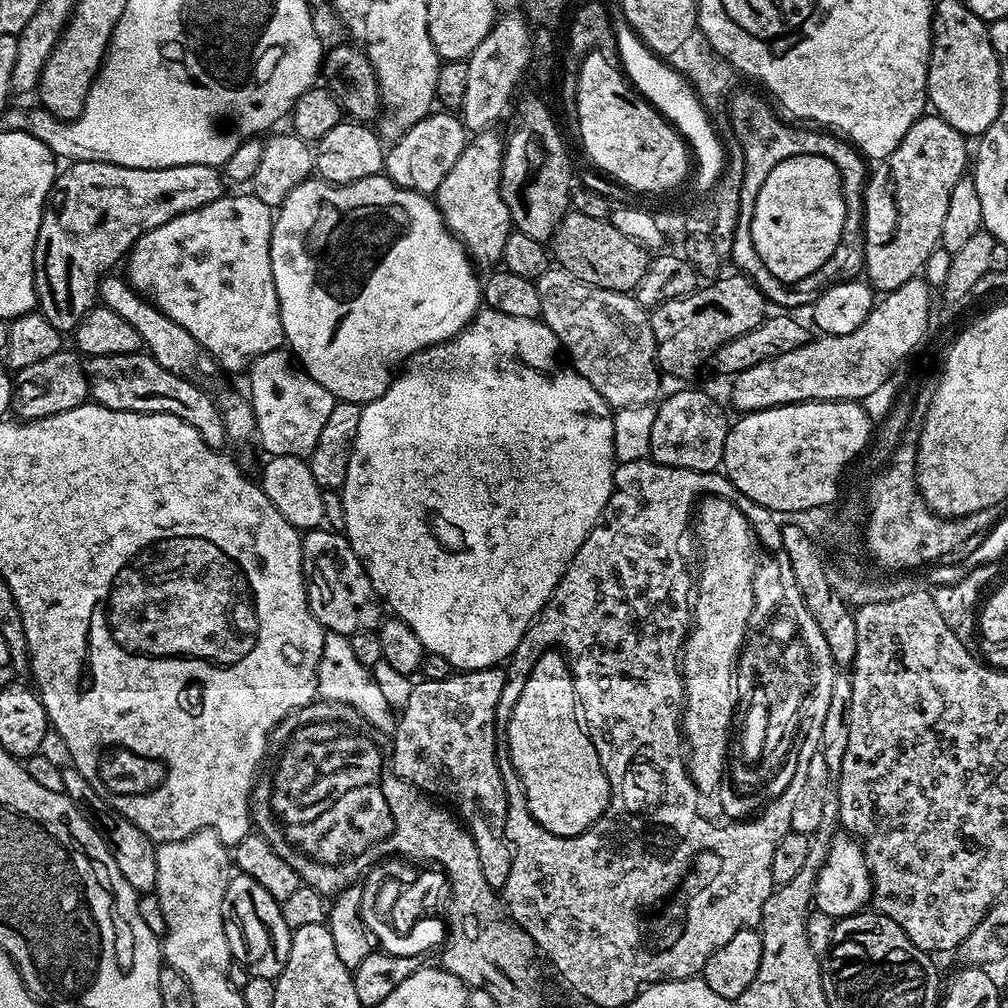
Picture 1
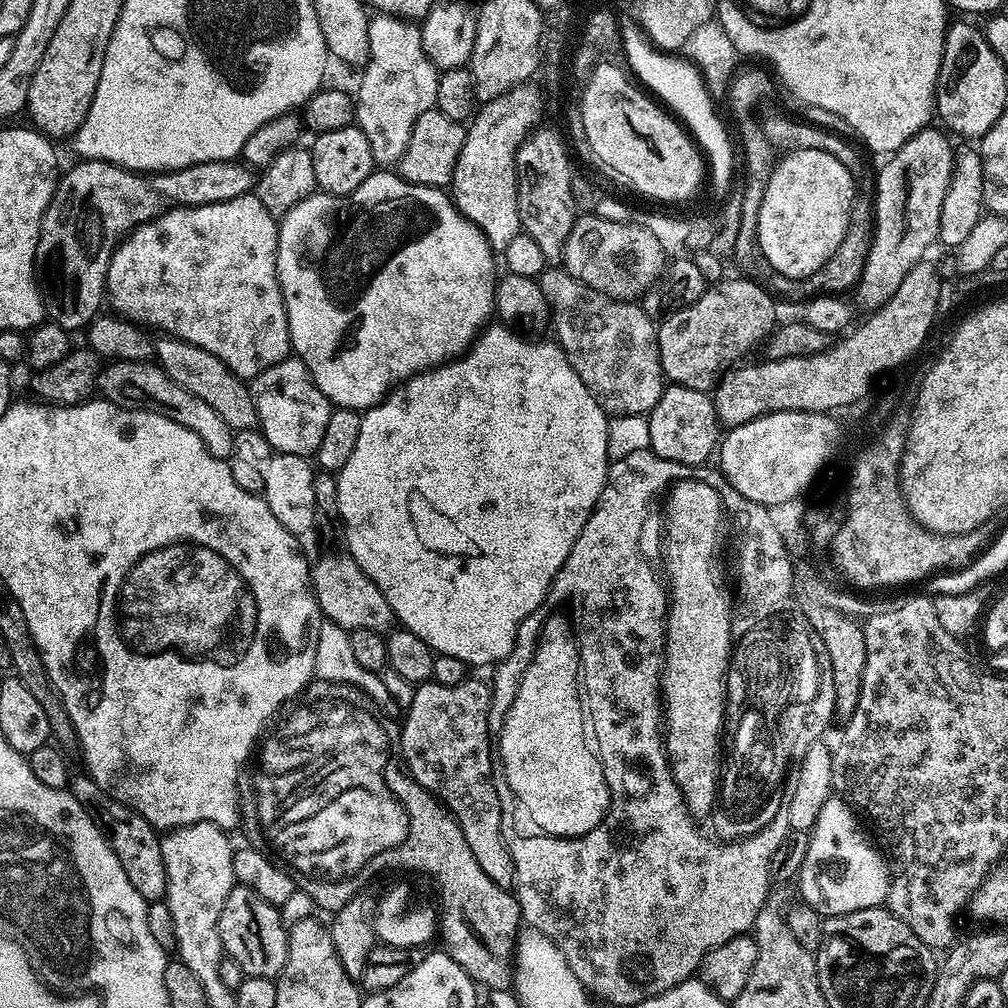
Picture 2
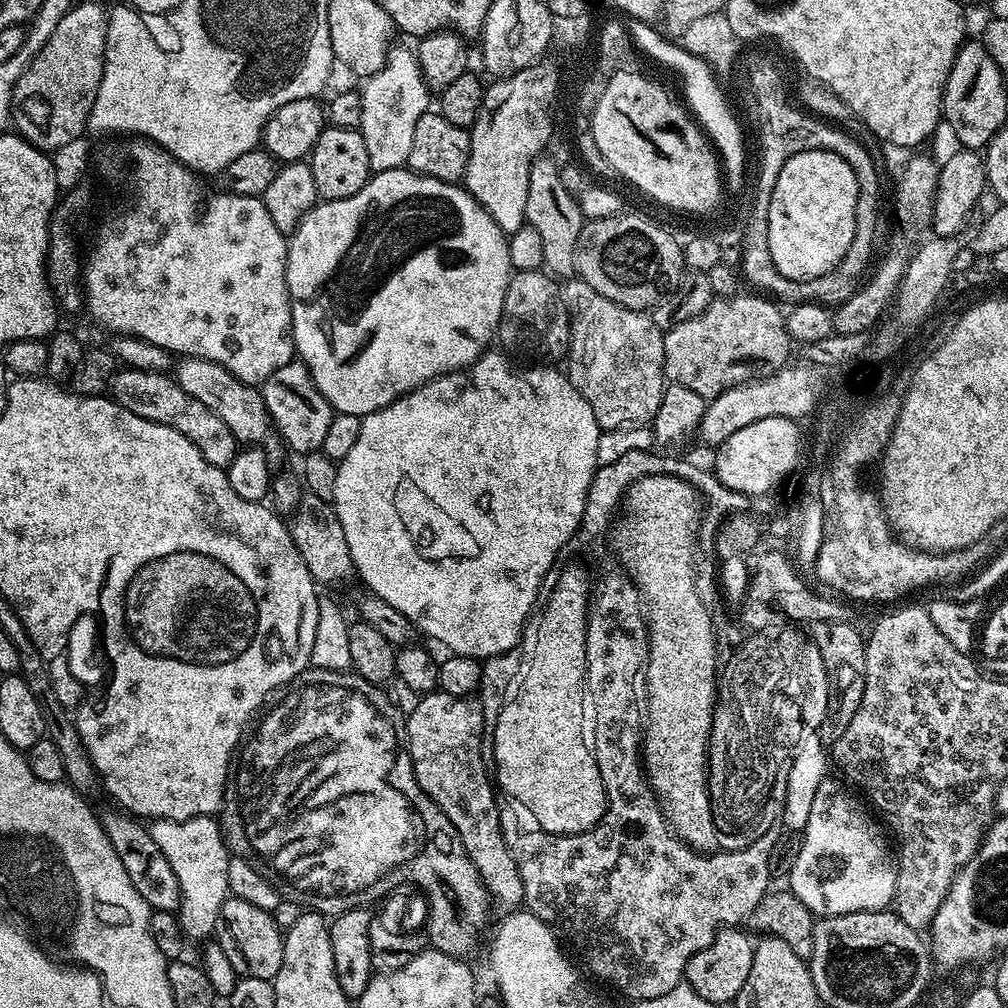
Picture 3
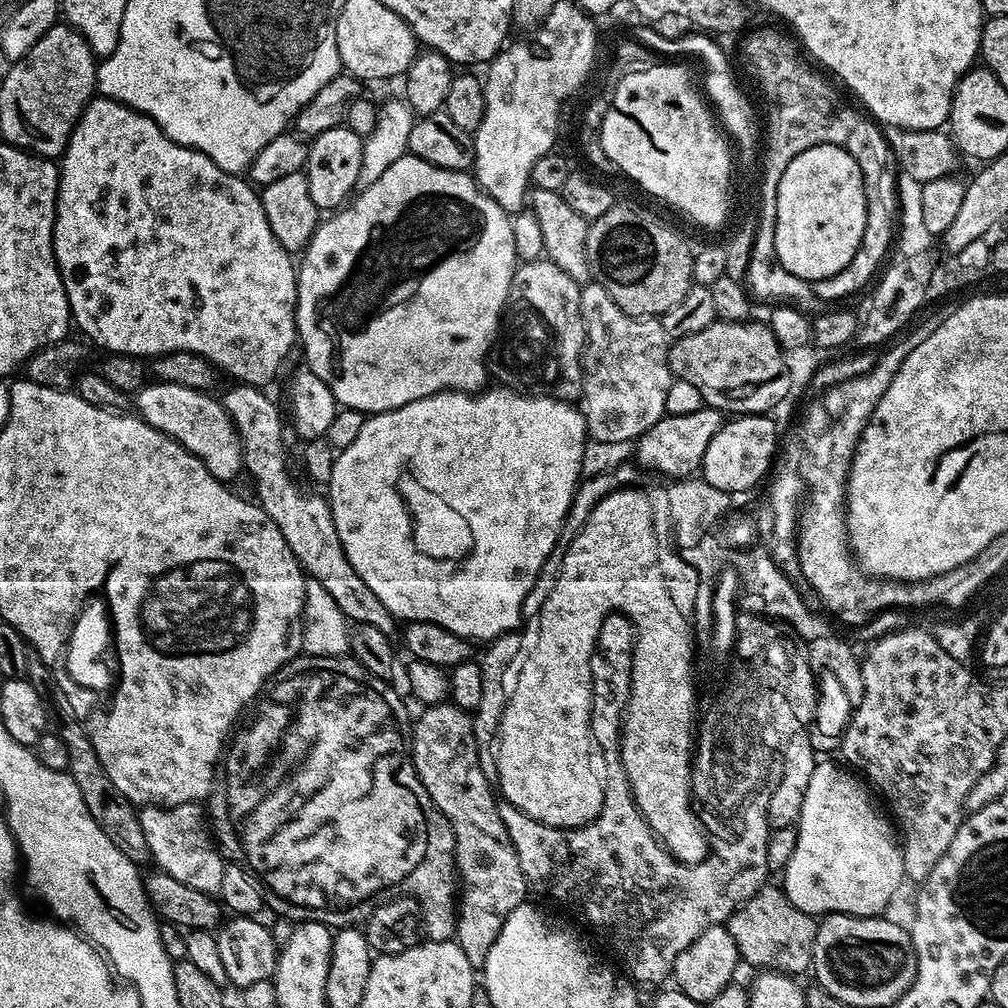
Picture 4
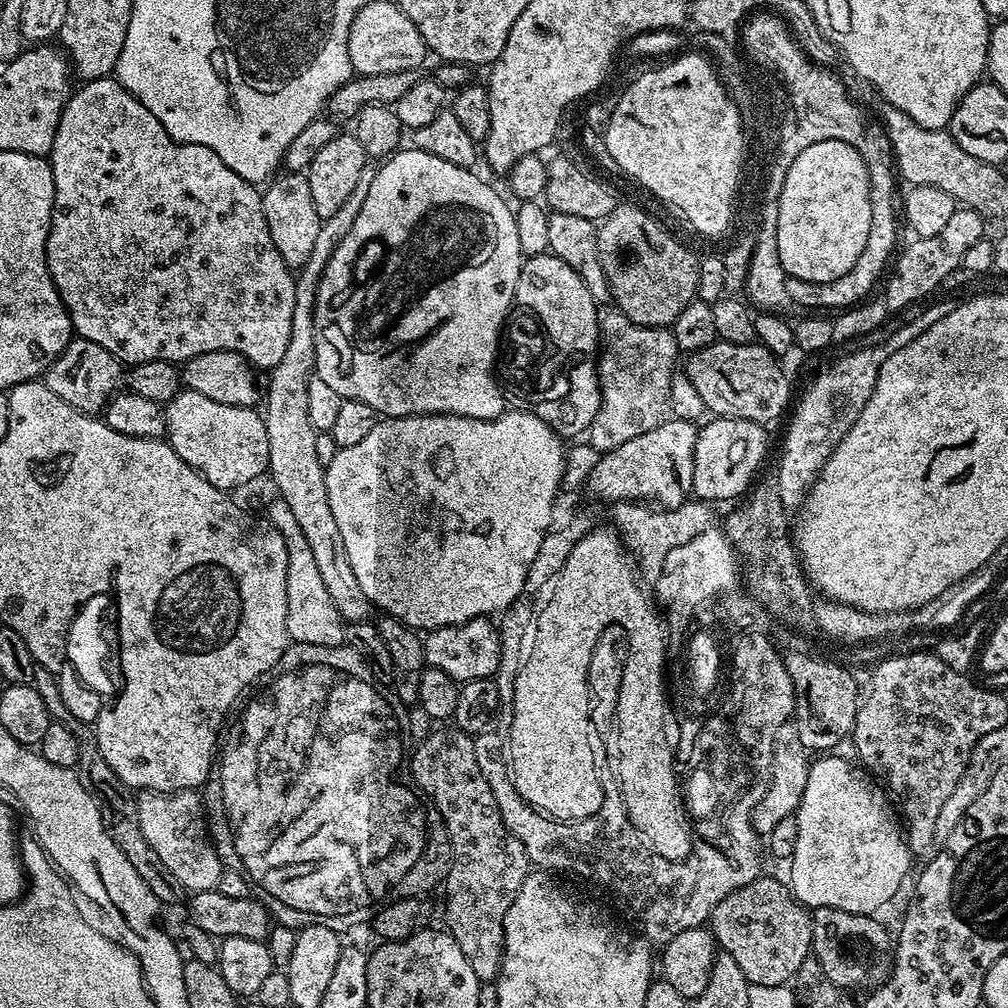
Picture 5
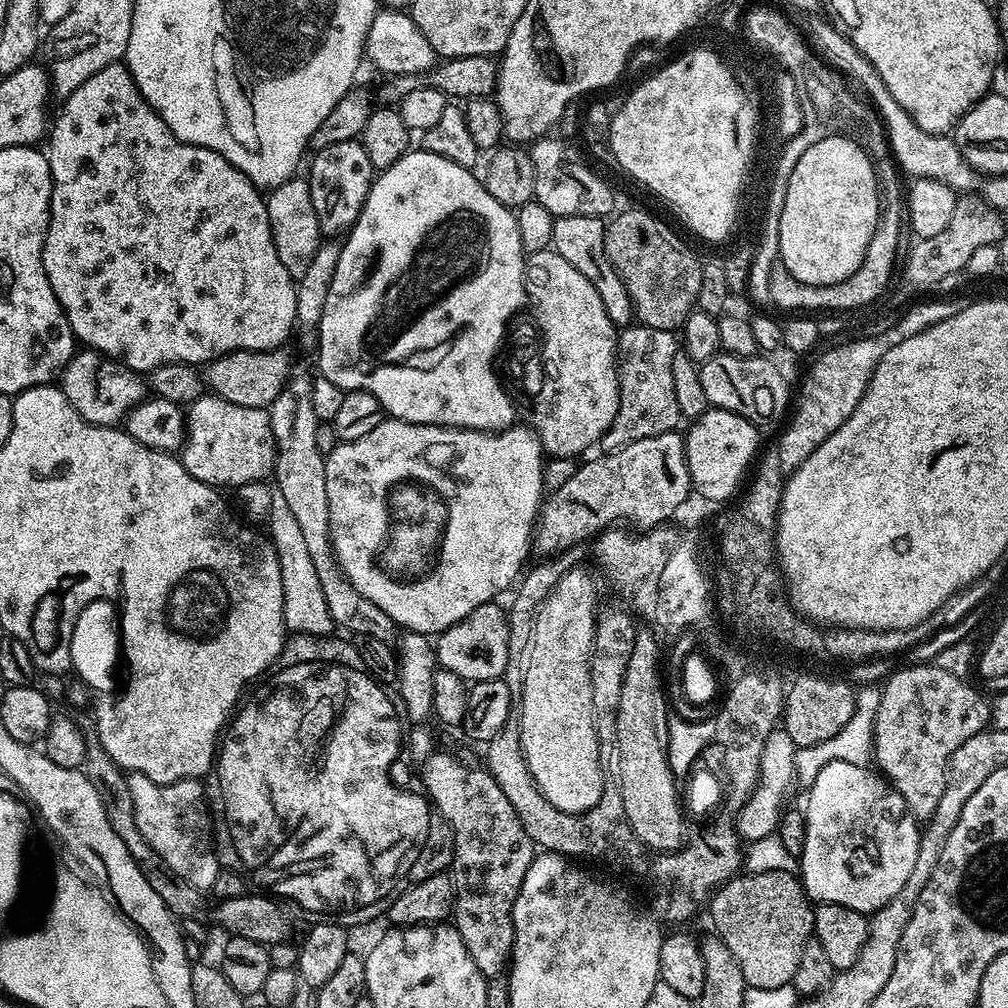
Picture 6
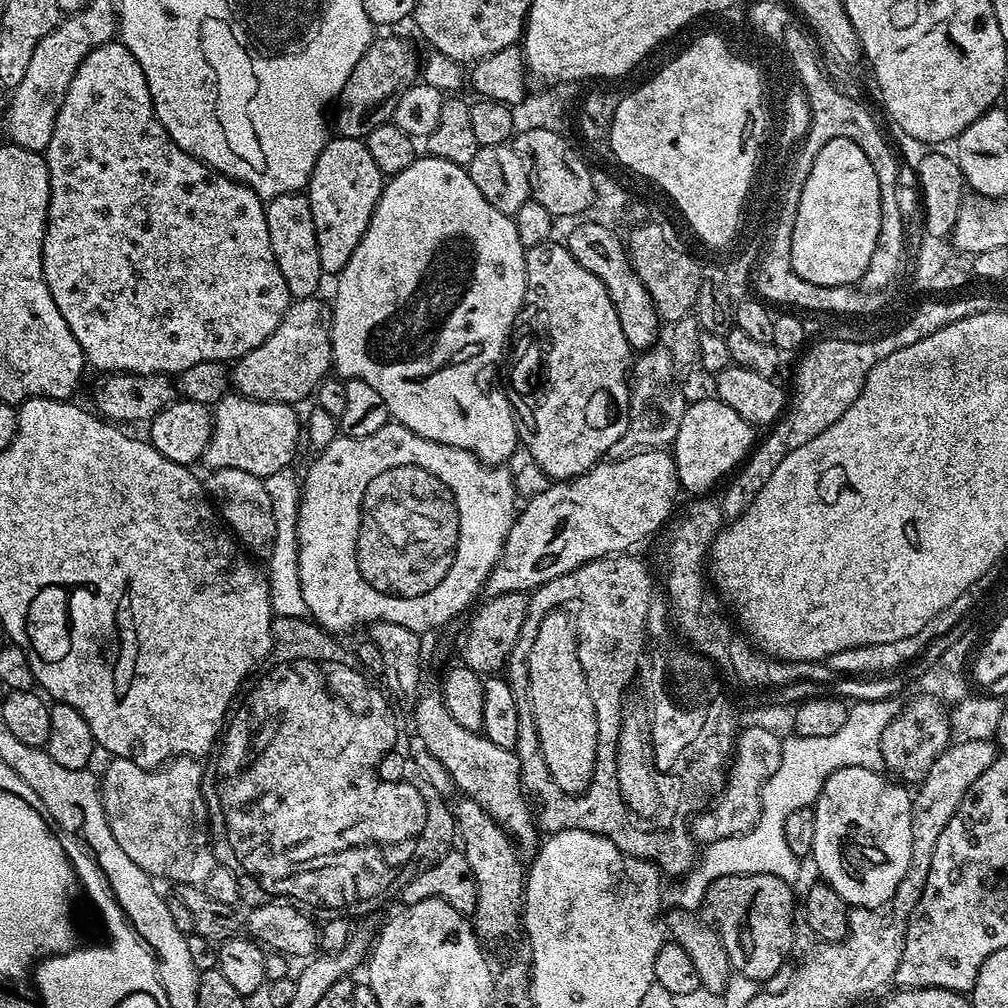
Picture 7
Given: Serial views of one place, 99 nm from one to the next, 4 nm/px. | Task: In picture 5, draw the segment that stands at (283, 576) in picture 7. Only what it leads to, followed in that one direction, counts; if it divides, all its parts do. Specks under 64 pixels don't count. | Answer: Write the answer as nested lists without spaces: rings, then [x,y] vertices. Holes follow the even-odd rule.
[[[273,499],[274,502],[268,508],[266,519],[273,524],[282,534],[286,542],[286,630],[289,641],[298,644],[310,644],[312,646],[338,646],[345,643],[346,623],[334,606],[326,588],[325,580],[317,569],[317,562],[310,551],[310,545],[303,537],[303,532],[294,518],[286,502],[282,499]]]

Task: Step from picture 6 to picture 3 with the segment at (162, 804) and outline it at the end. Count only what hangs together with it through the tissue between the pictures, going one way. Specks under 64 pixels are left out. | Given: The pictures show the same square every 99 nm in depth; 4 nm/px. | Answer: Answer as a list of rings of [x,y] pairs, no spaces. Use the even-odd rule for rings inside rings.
[[[195,816],[189,820],[153,820],[150,831],[158,850],[170,862],[170,870],[174,870],[174,878],[178,882],[182,899],[178,909],[180,925],[185,937],[203,941],[216,931],[218,910],[222,910],[222,902],[229,899],[230,893],[226,882],[226,866],[230,859],[230,851],[224,845],[224,836],[215,824],[212,816]]]

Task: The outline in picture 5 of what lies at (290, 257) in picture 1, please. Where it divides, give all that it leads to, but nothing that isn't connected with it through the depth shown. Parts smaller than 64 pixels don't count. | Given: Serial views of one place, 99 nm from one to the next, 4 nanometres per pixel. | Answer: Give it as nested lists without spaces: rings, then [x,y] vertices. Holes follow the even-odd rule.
[[[404,146],[393,152],[381,164],[384,165],[379,165],[376,168],[374,182],[370,182],[370,194],[366,194],[366,202],[362,202],[362,210],[358,210],[358,218],[354,218],[354,226],[350,226],[350,232],[346,234],[346,238],[342,238],[342,242],[338,242],[334,254],[330,255],[330,260],[326,262],[325,272],[322,274],[320,285],[317,288],[317,302],[313,308],[314,350],[316,351],[315,375],[320,376],[322,382],[328,383],[334,390],[338,390],[338,394],[343,396],[344,399],[366,402],[366,406],[370,406],[377,414],[384,418],[395,418],[397,416],[465,416],[466,418],[478,418],[479,420],[493,420],[501,416],[506,410],[506,404],[504,404],[506,393],[498,383],[493,368],[498,360],[500,333],[504,327],[505,320],[508,319],[508,313],[512,311],[512,306],[516,299],[518,274],[520,273],[520,265],[522,263],[522,253],[518,246],[516,213],[510,207],[510,204],[508,208],[507,202],[482,177],[475,176],[475,171],[454,166],[454,162],[442,162],[442,158],[434,158],[434,154],[426,154],[417,148]]]

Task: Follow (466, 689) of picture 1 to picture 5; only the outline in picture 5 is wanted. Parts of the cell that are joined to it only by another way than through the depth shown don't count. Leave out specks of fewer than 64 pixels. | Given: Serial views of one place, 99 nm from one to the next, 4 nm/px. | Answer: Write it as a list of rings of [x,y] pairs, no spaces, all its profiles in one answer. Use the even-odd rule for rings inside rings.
[[[455,726],[437,727],[426,739],[419,741],[415,745],[416,753],[412,756],[412,776],[416,779],[417,785],[415,784],[415,787],[421,793],[424,791],[432,799],[431,807],[442,814],[442,818],[446,822],[446,830],[450,834],[450,842],[452,843],[452,865],[448,871],[448,879],[446,881],[448,901],[444,904],[444,920],[448,923],[445,924],[446,930],[458,942],[462,954],[466,954],[466,962],[470,962],[470,970],[474,970],[476,977],[482,982],[492,982],[499,977],[504,962],[504,919],[506,918],[506,910],[510,910],[514,898],[518,898],[518,890],[522,890],[522,882],[530,871],[530,861],[526,850],[522,846],[522,842],[518,842],[518,838],[514,838],[514,834],[508,829],[506,822],[502,822],[502,814],[498,810],[498,802],[494,802],[494,790],[490,790],[490,782],[486,782],[486,778],[482,778],[482,770],[478,770],[478,758],[474,754],[475,745],[475,739],[460,728]]]

